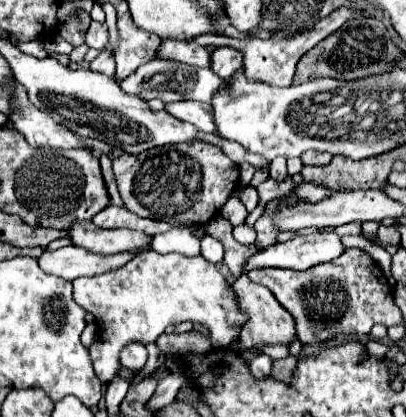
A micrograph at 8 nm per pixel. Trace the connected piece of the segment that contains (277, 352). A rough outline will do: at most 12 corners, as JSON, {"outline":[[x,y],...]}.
{"outline":[[257,345],[253,349],[273,357],[287,357],[289,345]]}

